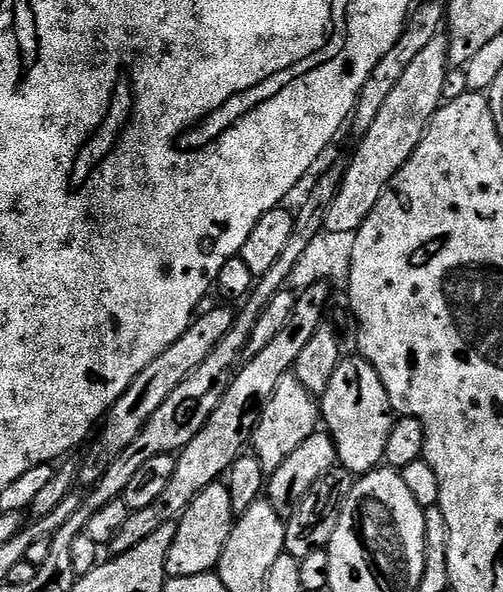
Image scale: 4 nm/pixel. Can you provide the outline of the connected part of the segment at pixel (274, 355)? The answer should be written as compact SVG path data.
M320 283L309 289L300 290L293 318L287 323L287 327L283 331L279 331L279 335L275 335L275 339L271 339L271 343L267 347L263 347L263 351L259 351L259 355L248 358L238 368L231 387L223 395L217 410L207 419L203 431L199 431L199 435L195 435L195 439L191 439L191 443L187 443L187 447L181 450L177 457L175 475L171 479L171 483L167 483L167 491L163 491L163 495L159 495L159 499L155 499L155 503L151 503L151 507L134 509L130 512L123 527L119 528L113 541L107 546L108 552L111 551L110 554L116 555L131 551L135 547L139 547L139 543L143 543L143 539L155 535L155 531L159 531L159 527L174 524L185 512L185 508L208 485L220 482L228 474L231 466L237 462L237 458L242 456L241 444L244 441L246 444L247 439L252 438L257 418L265 410L265 404L271 399L279 379L283 379L283 375L296 366L299 351L303 351L303 347L307 347L307 343L311 343L311 335L315 335L315 331L323 323L324 317L321 316L324 315L325 304L329 301L327 286L328 284Z

